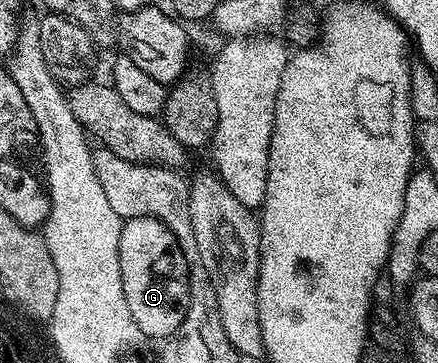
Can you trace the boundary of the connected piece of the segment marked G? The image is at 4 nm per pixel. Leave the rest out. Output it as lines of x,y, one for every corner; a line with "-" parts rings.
129,218
124,221
119,237
123,299
129,304
129,312
135,321
135,329
140,335
148,334
151,338
166,340
183,322
189,297
189,265
187,266
187,262
183,258
186,258
185,251
179,247
179,242
173,236
173,232
169,232
169,228
161,220

